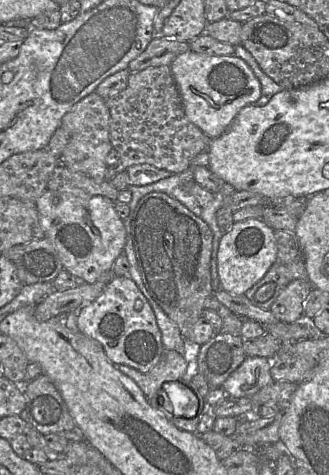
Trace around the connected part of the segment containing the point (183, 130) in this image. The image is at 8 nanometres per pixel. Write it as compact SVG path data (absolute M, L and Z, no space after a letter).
M169 66L131 73L127 87L106 103L110 111L110 142L119 154L118 163L107 169L106 181L136 164L151 164L179 174L190 167L199 153L209 149L212 139L186 117Z

